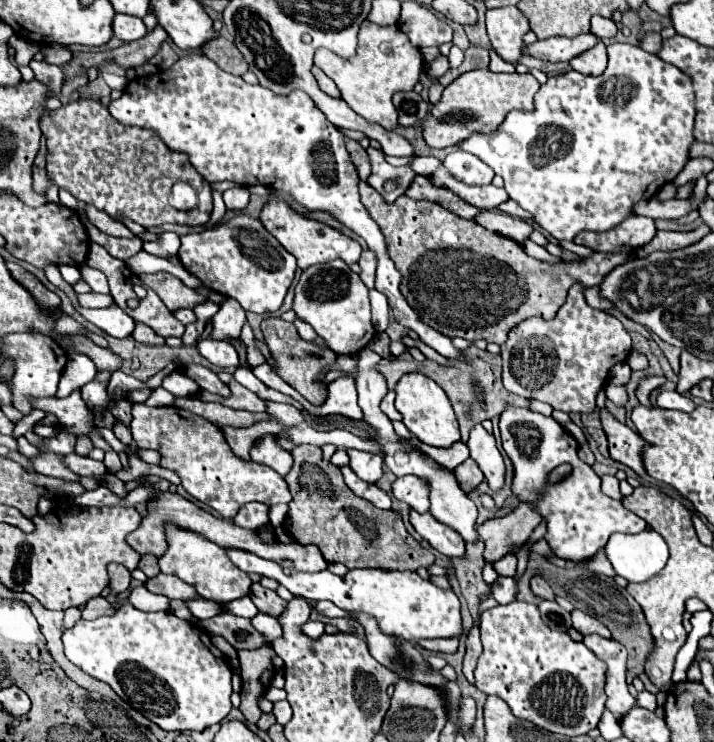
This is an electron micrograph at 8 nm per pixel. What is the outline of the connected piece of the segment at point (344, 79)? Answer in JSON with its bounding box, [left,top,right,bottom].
[315,20,425,130]

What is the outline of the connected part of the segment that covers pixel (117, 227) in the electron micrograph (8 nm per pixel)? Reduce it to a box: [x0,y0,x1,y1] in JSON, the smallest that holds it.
[85,206,135,238]

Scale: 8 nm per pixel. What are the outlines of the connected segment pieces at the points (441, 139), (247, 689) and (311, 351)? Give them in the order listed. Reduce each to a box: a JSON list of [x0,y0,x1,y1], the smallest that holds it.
[[423,70,539,148],[239,646,275,722],[261,318,337,406]]

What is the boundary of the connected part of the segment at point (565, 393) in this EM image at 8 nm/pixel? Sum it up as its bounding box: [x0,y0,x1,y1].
[501,282,631,414]

